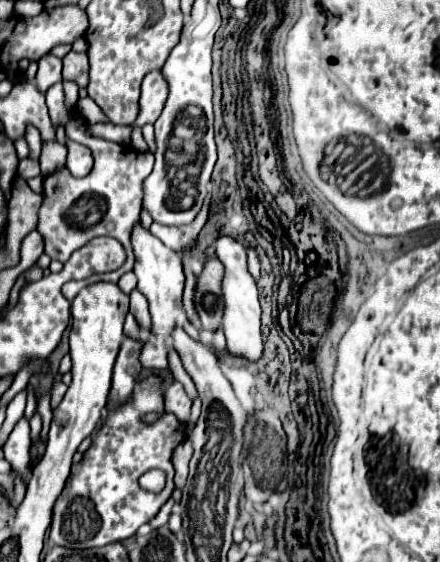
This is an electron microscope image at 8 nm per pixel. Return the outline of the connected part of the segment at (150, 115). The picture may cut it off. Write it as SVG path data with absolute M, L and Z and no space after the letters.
M157 69L155 73L147 73L147 77L143 79L139 99L141 111L135 125L153 123L163 111L163 101L167 101L167 81L163 81L163 73L161 69Z

